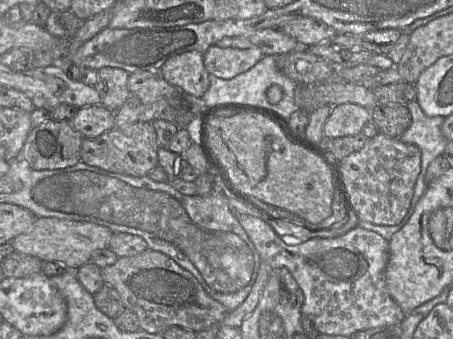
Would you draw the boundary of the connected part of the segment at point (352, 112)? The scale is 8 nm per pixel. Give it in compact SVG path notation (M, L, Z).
M353 103L332 106L324 126L325 139L355 135L371 120L371 110Z

